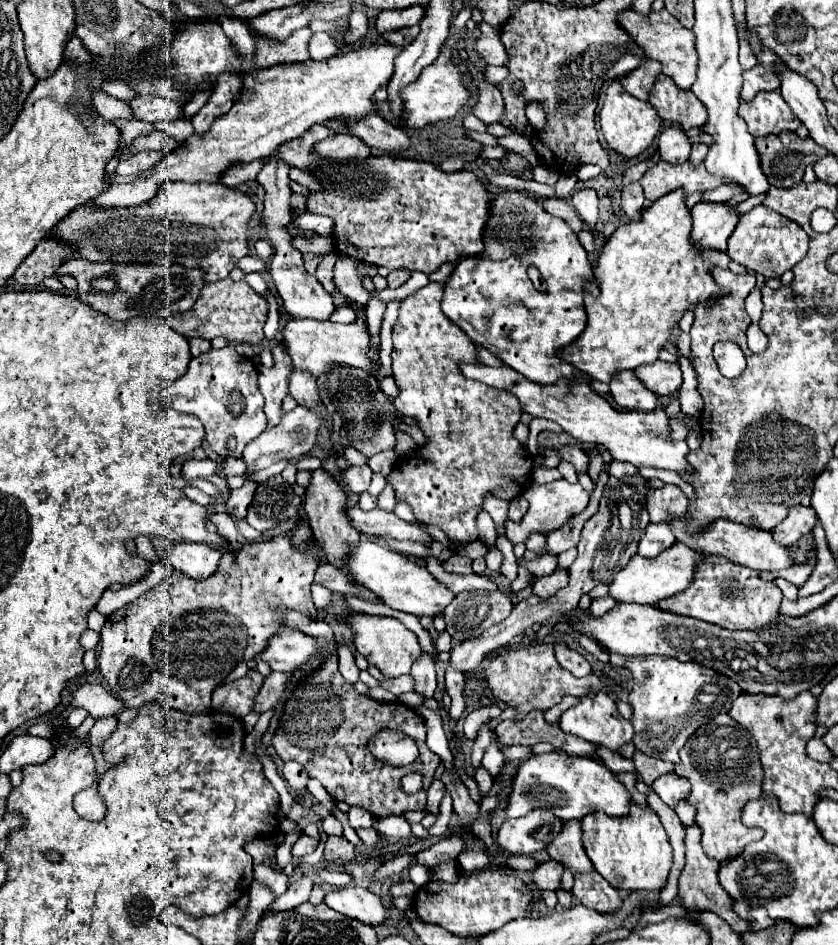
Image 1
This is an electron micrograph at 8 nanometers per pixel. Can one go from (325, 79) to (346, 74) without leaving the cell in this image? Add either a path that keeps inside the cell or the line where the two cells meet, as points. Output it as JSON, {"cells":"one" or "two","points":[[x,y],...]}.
{"cells":"one","points":[[344,73]]}

